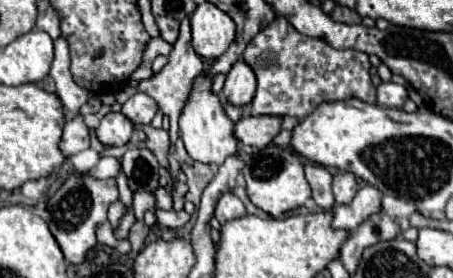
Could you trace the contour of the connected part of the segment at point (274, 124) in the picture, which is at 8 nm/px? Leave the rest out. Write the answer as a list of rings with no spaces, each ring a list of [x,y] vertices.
[[[242,117],[234,123],[234,137],[252,147],[266,147],[272,137],[280,131],[278,117]]]

